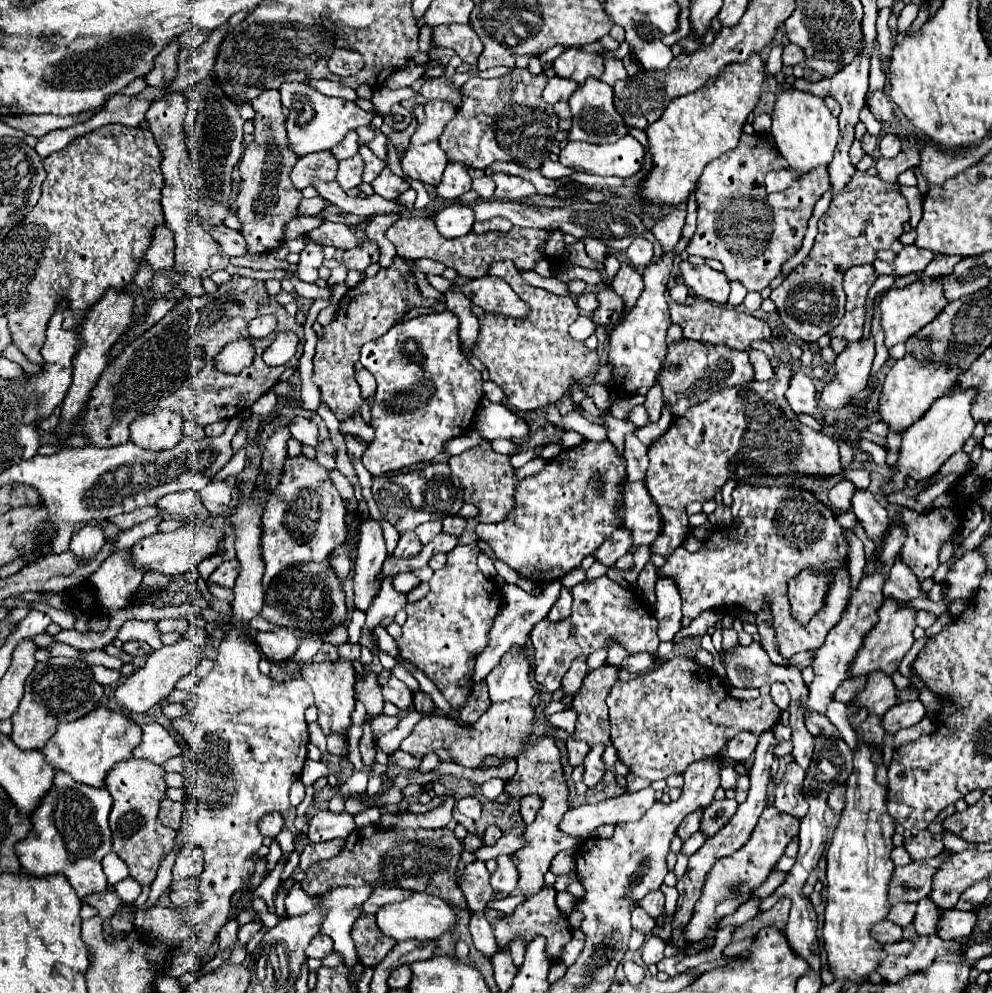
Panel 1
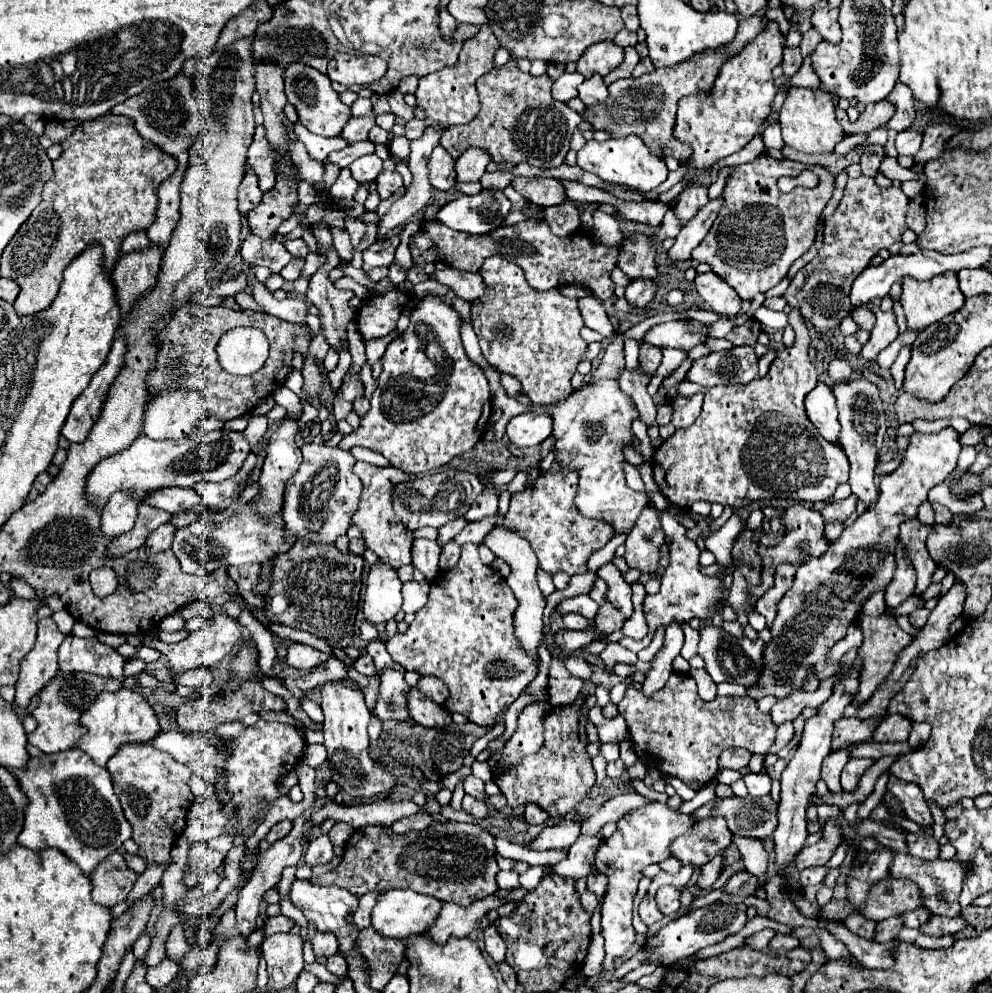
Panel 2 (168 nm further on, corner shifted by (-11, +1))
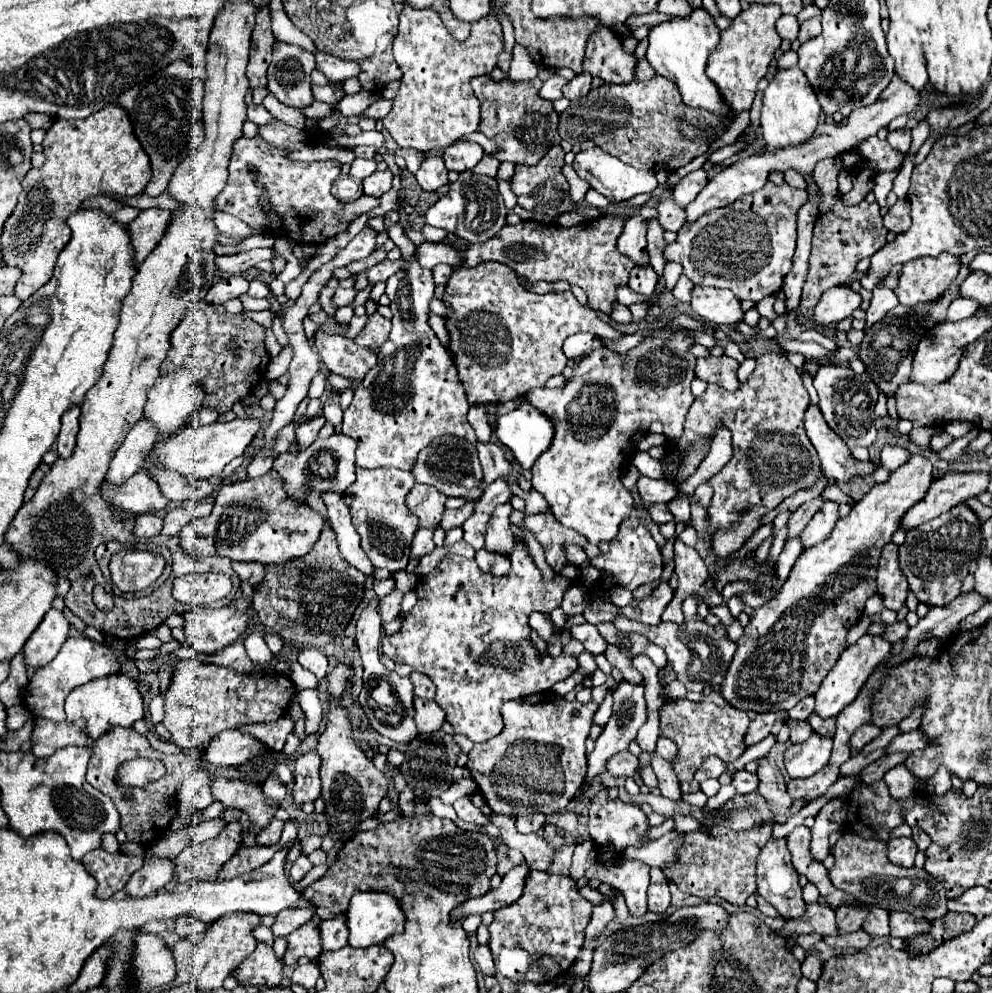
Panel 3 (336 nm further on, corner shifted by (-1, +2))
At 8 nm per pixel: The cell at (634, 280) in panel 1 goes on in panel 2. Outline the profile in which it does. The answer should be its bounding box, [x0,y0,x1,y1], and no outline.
[617,235,657,279]

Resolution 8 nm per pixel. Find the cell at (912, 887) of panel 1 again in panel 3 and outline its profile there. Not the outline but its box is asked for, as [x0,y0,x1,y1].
[837,906,867,934]

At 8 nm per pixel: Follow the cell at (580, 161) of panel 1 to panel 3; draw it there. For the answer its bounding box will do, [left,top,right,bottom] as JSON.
[573,146,657,202]

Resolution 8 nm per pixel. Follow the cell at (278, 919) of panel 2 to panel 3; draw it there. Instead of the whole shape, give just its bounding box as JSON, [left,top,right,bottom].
[273,908,315,936]

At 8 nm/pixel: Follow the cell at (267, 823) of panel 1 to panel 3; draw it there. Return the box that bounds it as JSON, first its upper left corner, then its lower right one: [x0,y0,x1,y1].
[257,818,283,846]

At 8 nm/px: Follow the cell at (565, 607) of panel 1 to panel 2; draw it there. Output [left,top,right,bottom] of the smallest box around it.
[563,613,587,629]

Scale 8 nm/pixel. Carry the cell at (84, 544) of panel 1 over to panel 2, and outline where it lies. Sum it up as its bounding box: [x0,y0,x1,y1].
[101,493,137,539]

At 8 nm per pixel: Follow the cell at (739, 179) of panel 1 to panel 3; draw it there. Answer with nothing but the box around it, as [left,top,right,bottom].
[665,182,807,302]

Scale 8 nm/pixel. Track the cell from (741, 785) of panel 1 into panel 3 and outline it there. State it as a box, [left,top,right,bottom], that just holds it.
[733,770,757,794]

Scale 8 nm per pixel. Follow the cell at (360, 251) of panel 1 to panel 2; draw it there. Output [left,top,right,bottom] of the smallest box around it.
[363,237,397,269]

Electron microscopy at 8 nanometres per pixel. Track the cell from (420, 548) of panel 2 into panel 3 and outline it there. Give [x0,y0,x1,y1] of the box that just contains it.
[411,528,435,558]

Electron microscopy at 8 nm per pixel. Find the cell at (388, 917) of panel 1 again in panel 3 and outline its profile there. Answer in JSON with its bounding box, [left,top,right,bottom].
[345,892,405,948]

